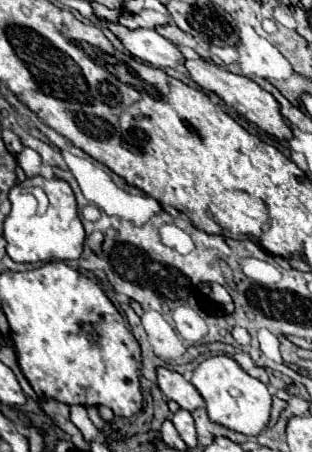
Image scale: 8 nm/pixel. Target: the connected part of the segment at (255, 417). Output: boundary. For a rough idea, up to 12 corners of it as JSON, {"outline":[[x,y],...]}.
{"outline":[[232,357],[194,369],[212,423],[244,435],[268,425],[272,397]]}

